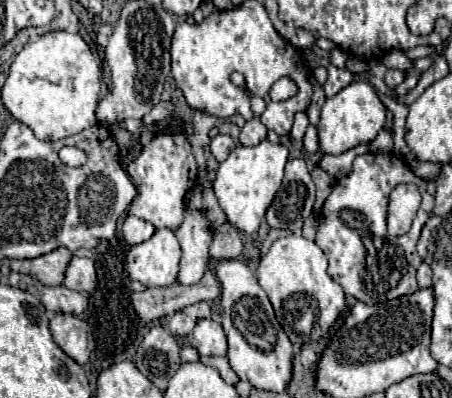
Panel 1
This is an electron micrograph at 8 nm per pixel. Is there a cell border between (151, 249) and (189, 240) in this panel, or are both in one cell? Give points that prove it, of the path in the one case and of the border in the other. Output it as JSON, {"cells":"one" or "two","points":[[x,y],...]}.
{"cells":"two","points":[[175,231],[176,238],[178,239],[178,242],[180,243],[180,248],[182,249],[177,281]]}

